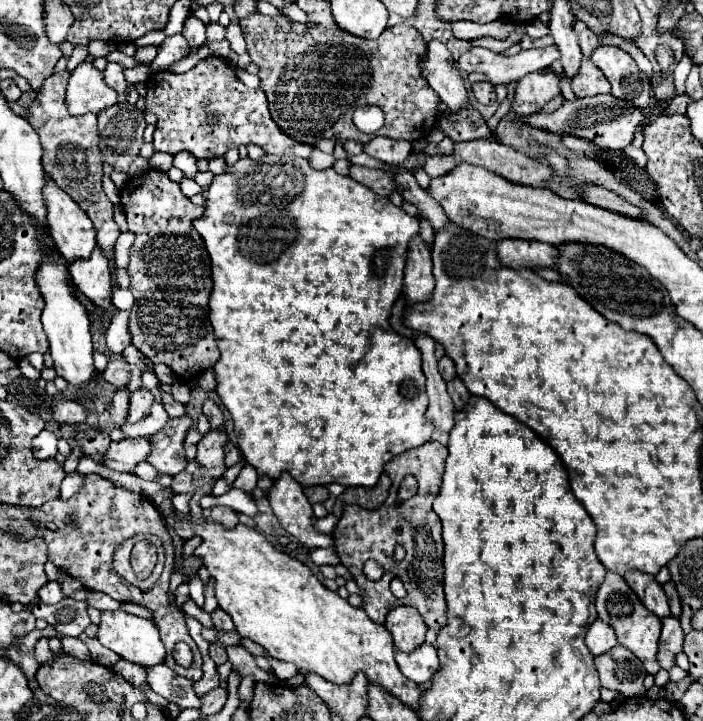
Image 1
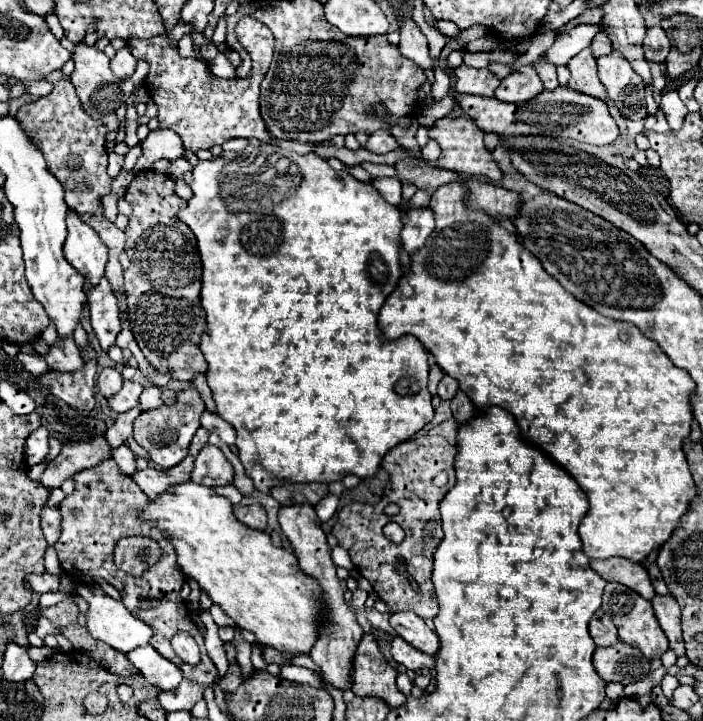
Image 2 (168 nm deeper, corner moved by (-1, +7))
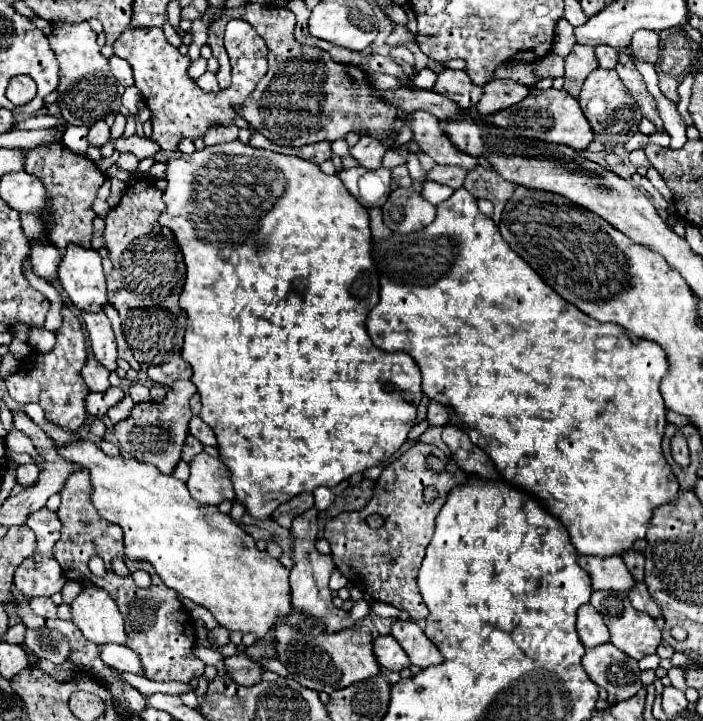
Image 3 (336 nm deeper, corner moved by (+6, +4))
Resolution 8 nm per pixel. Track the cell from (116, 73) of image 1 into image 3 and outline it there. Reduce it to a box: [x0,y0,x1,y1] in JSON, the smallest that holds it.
[109,58,133,86]

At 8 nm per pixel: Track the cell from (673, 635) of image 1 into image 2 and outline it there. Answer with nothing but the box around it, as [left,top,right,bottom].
[652,595,684,657]

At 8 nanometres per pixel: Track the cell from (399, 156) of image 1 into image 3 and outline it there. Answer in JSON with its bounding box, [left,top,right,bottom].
[351,136,387,170]

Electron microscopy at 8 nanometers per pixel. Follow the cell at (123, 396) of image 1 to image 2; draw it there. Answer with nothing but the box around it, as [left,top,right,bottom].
[98,367,122,397]

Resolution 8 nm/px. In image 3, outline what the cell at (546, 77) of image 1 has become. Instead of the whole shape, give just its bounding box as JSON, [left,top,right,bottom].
[477,80,529,114]

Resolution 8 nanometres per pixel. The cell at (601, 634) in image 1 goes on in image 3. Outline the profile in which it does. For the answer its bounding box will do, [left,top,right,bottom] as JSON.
[577,604,609,648]

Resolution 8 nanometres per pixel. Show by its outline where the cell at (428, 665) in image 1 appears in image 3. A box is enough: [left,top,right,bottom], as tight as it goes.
[373,636,411,672]

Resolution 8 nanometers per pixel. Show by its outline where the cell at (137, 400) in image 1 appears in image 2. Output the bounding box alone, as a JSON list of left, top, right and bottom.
[108,381,142,413]

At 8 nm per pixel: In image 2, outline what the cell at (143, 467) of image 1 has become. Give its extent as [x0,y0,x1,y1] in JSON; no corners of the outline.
[112,445,136,475]

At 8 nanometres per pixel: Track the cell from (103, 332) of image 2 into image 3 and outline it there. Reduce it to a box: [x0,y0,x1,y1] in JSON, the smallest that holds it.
[81,310,117,372]

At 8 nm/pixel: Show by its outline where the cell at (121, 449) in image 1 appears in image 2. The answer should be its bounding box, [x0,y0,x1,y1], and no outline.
[40,437,112,489]

